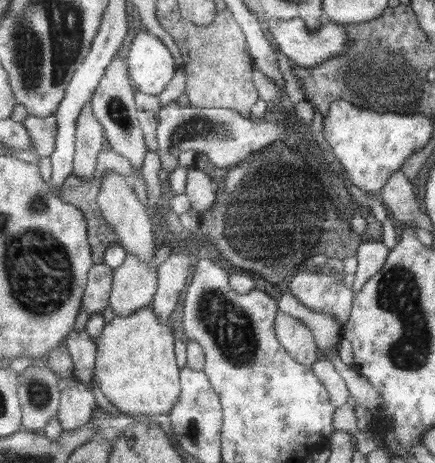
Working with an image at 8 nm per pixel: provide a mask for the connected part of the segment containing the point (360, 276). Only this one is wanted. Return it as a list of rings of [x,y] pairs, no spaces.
[[[369,237],[364,238],[363,243],[358,246],[356,254],[358,266],[351,288],[353,292],[360,291],[360,287],[366,283],[366,279],[381,270],[389,251],[390,249],[382,241],[374,242]]]

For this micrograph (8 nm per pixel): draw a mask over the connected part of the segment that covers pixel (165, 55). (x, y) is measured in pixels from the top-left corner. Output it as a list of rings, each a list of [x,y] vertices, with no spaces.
[[[149,31],[137,34],[126,57],[138,92],[149,95],[164,93],[179,69],[167,43]]]

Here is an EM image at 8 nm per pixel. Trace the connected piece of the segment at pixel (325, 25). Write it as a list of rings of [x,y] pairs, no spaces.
[[[326,16],[321,17],[320,28],[316,31],[308,31],[308,27],[302,18],[294,18],[290,20],[276,19],[270,17],[266,22],[262,22],[264,27],[268,28],[268,32],[272,34],[272,38],[276,40],[278,49],[285,54],[292,63],[296,63],[301,67],[314,67],[320,64],[324,59],[332,57],[332,54],[346,52],[346,43],[348,36],[344,32],[344,25],[332,22]]]

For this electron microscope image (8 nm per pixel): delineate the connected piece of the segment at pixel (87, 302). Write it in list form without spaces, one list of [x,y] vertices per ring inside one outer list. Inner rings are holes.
[[[98,267],[91,272],[86,297],[83,300],[83,310],[76,324],[76,331],[84,331],[88,328],[88,321],[92,313],[100,312],[110,304],[110,297],[114,291],[114,268]]]

